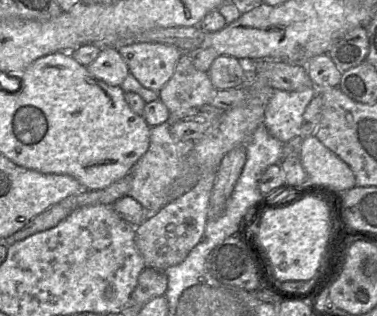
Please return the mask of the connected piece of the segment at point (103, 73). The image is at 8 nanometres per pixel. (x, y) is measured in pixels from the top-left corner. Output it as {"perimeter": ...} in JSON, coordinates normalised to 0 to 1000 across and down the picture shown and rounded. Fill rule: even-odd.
{"perimeter":[[[305,152],[268,155],[231,218],[252,247],[294,272],[318,272],[345,231],[326,180]]]}

